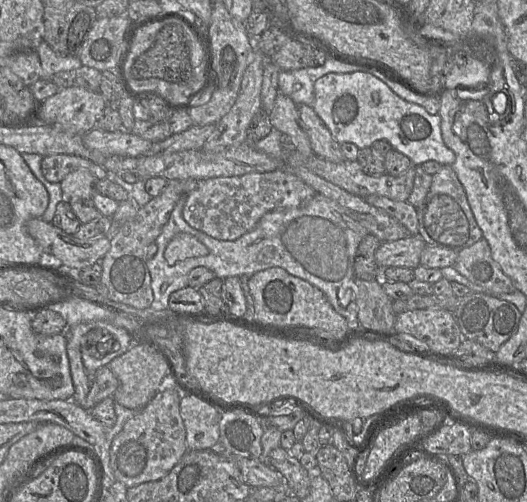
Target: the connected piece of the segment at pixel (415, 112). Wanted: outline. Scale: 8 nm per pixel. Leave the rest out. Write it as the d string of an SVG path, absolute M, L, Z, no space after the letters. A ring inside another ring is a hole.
M368 72L328 73L316 80L314 95L312 107L315 113L339 144L352 143L364 149L370 148L375 141L386 140L392 149L407 156L414 166L421 166L427 161L436 161L443 166L452 165L456 160L455 153L443 141L440 115L431 115L422 106L403 100L383 81Z

